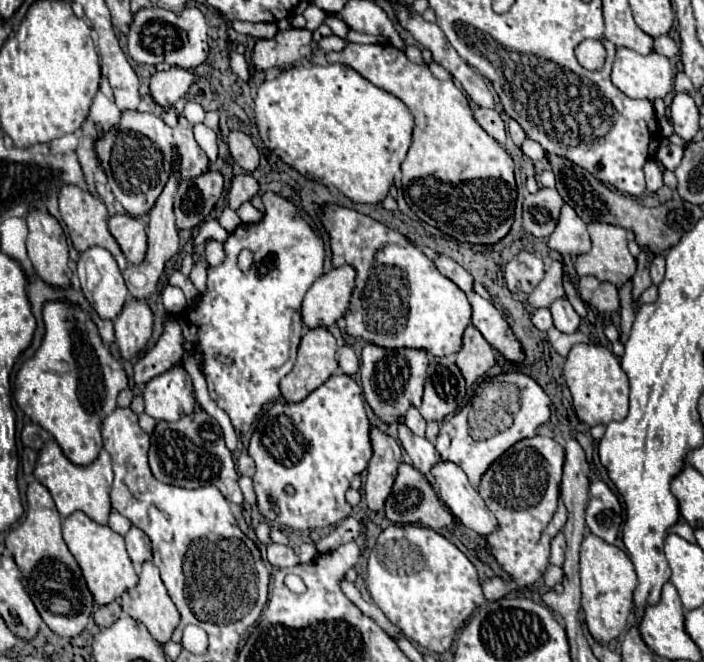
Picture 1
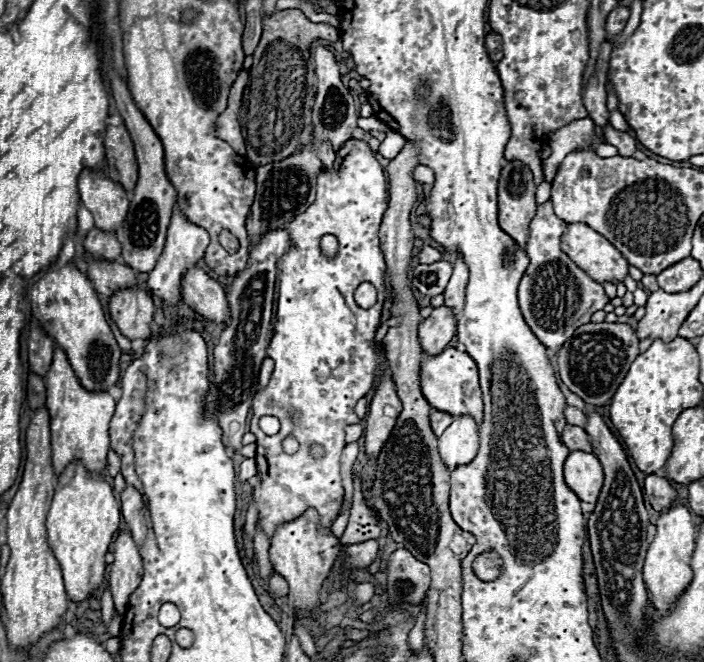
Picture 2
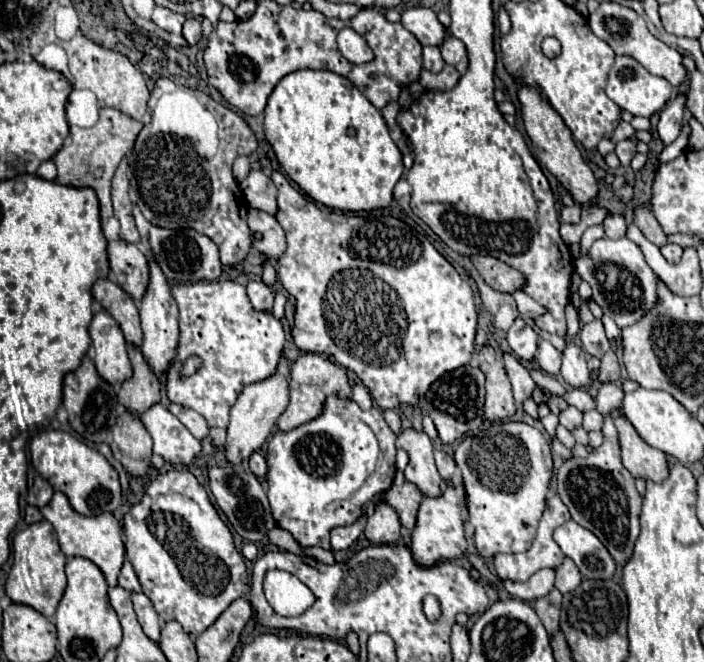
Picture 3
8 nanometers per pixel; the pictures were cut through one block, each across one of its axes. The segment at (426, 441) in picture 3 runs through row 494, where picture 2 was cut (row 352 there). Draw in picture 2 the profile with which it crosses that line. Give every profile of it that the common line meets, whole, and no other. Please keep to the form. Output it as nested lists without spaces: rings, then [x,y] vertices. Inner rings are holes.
[[[434,308],[432,314],[418,328],[422,350],[426,354],[442,352],[448,346],[448,342],[456,336],[456,324],[456,314],[450,308]]]

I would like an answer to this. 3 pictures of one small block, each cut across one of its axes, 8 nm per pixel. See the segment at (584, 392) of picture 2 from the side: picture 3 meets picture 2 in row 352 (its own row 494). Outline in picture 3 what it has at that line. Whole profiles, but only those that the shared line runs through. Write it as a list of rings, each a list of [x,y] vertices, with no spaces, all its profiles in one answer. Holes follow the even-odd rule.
[[[602,382],[596,394],[596,410],[602,414],[604,426],[604,442],[588,452],[586,458],[570,458],[566,460],[558,474],[558,496],[562,502],[568,506],[572,520],[578,522],[580,526],[588,528],[592,534],[600,538],[600,542],[608,548],[616,564],[624,564],[632,556],[634,542],[640,534],[640,524],[638,524],[638,514],[640,514],[640,494],[634,486],[634,476],[624,468],[622,458],[620,458],[620,444],[618,444],[618,432],[614,428],[612,412],[620,410],[622,406],[624,392],[612,382]]]

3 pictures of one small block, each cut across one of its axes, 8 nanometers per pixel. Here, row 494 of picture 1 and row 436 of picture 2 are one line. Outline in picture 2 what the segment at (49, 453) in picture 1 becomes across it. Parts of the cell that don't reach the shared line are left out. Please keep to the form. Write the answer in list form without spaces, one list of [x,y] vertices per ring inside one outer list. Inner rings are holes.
[[[54,346],[54,360],[50,370],[44,376],[48,398],[46,406],[50,412],[50,430],[52,430],[52,462],[56,474],[60,474],[74,458],[80,458],[92,474],[102,474],[106,468],[106,452],[110,448],[108,424],[114,416],[116,400],[108,392],[86,390],[76,372],[72,370],[68,356],[60,346]]]

